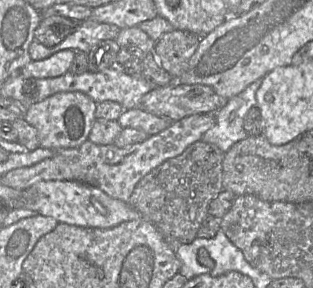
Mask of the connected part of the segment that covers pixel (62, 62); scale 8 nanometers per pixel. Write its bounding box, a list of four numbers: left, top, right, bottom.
[19,49,76,78]

